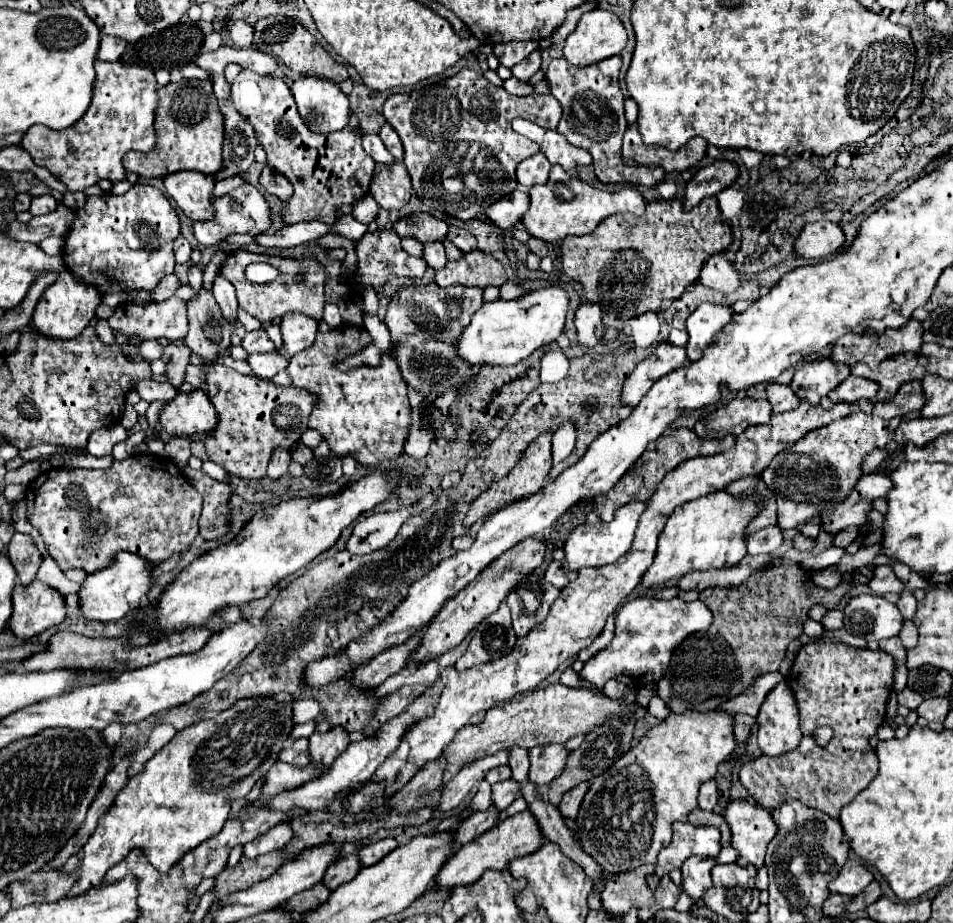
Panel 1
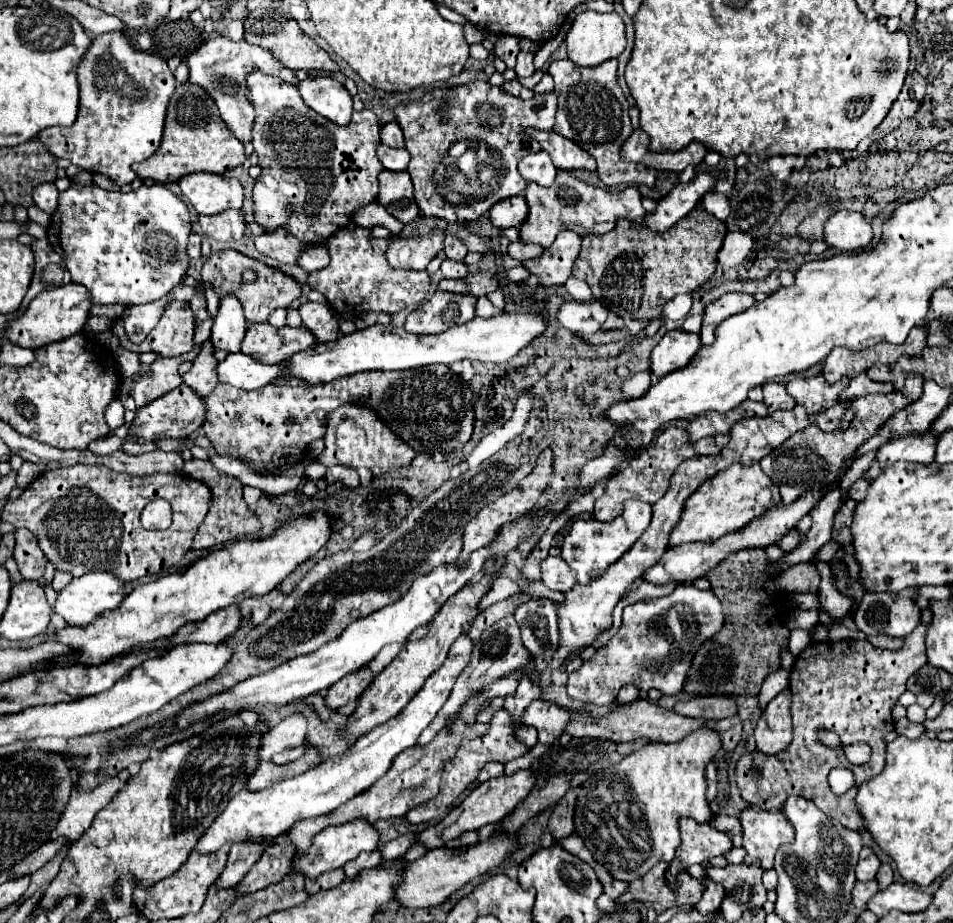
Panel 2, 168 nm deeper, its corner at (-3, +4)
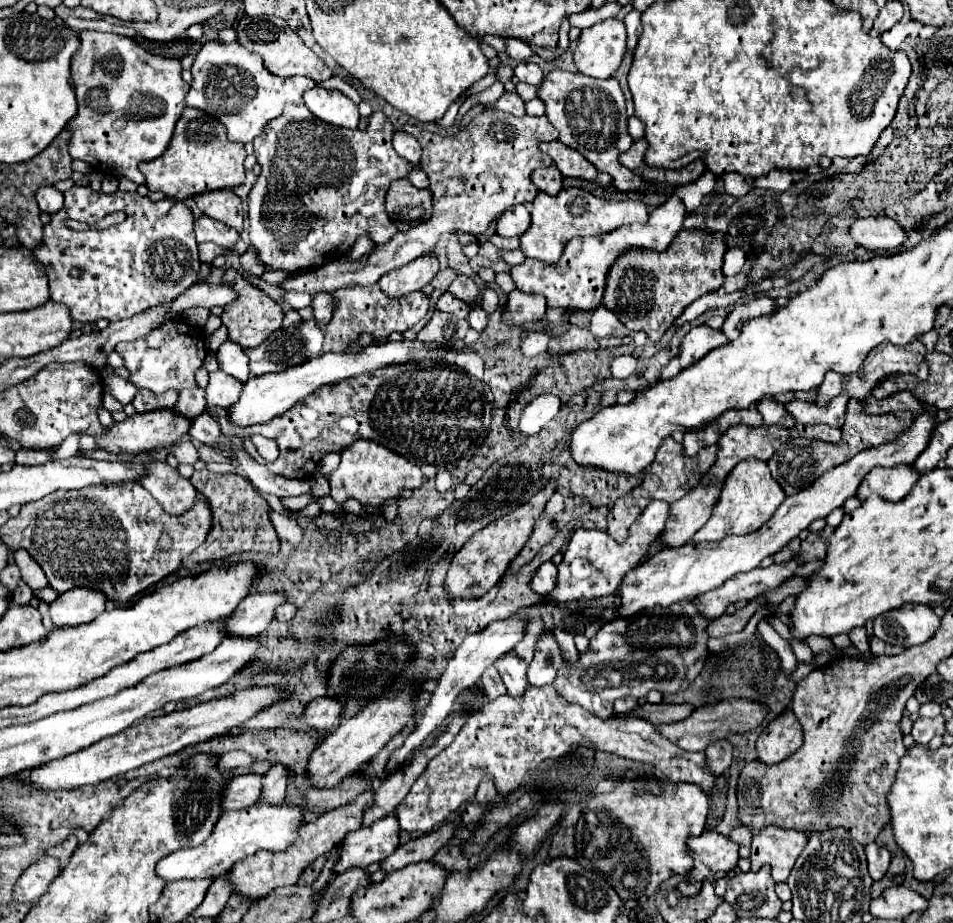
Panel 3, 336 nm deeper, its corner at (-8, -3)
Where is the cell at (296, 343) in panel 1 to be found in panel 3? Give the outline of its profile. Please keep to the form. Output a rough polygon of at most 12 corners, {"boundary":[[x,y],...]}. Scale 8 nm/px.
{"boundary":[[325,293],[313,297],[315,321],[331,321],[333,297]]}

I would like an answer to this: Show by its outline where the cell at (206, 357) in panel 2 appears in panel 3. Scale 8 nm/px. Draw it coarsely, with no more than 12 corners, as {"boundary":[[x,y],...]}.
{"boundary":[[201,387],[183,389],[175,411],[197,417],[207,409]]}

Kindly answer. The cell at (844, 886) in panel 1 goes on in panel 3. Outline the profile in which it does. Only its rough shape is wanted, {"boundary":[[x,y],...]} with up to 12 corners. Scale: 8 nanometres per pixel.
{"boundary":[[875,843],[865,847],[873,881],[885,877],[891,855]]}

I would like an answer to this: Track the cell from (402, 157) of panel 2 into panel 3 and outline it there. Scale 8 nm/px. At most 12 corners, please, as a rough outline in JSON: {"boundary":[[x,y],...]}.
{"boundary":[[417,165],[407,175],[415,187],[429,187],[429,179]]}

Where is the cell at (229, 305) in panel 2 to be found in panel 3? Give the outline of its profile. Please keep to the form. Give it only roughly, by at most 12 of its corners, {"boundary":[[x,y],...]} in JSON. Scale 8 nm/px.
{"boundary":[[225,341],[217,351],[219,369],[249,379],[245,349]]}

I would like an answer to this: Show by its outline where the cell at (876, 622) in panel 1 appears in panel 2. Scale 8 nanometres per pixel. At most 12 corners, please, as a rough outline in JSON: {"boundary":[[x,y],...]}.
{"boundary":[[864,594],[854,616],[866,636],[904,638],[920,608],[904,594]]}

